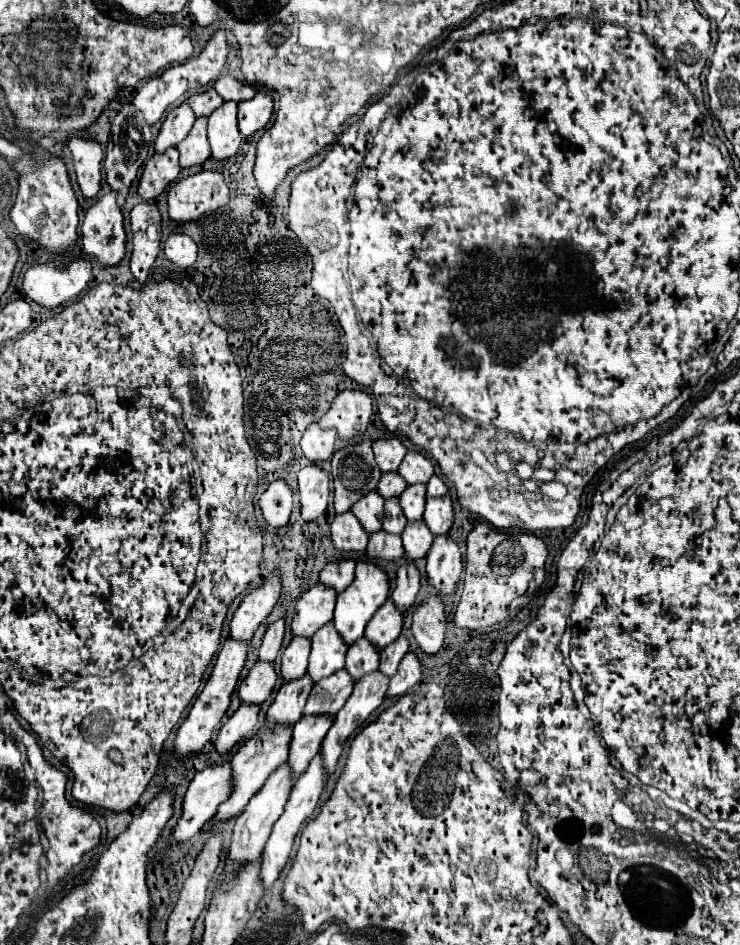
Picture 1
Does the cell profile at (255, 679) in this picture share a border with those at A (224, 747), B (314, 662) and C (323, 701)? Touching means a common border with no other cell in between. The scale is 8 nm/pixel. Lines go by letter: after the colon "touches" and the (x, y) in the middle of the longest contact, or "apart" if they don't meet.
A: touches (249, 704)
B: apart
C: apart

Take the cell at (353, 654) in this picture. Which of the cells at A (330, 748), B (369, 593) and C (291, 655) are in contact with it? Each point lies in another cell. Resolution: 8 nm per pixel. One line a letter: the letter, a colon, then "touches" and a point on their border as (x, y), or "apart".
A: touches (365, 675)
B: touches (355, 642)
C: apart

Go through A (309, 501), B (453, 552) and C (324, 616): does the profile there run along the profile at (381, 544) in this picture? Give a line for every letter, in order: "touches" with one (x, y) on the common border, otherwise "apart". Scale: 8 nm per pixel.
A: apart
B: apart
C: apart

